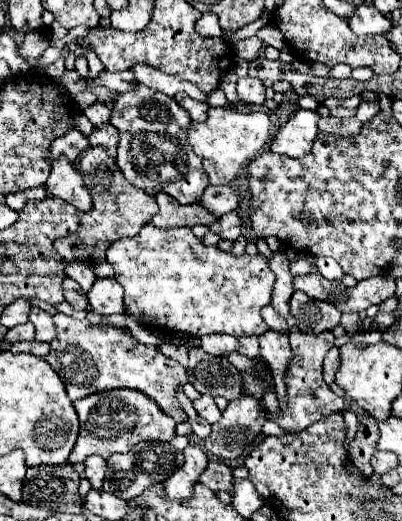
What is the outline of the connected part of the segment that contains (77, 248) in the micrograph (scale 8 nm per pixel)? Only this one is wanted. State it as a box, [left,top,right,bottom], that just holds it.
[53,148,157,266]

